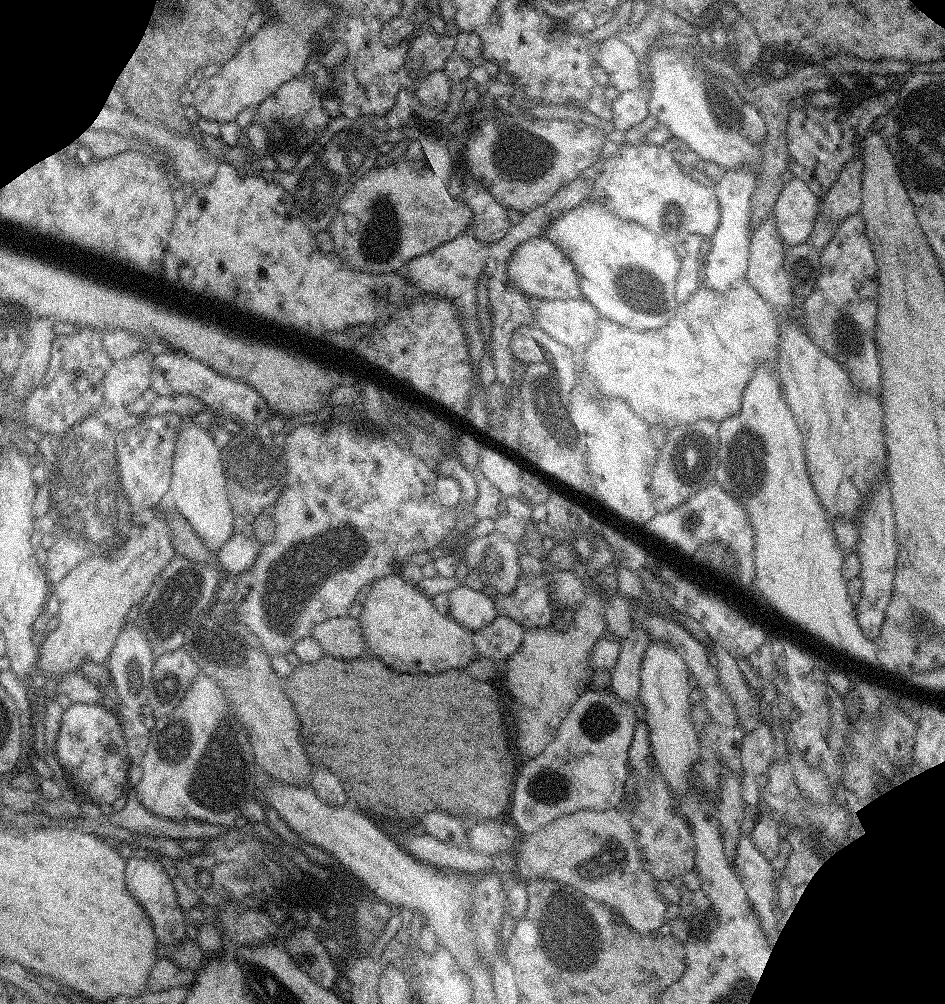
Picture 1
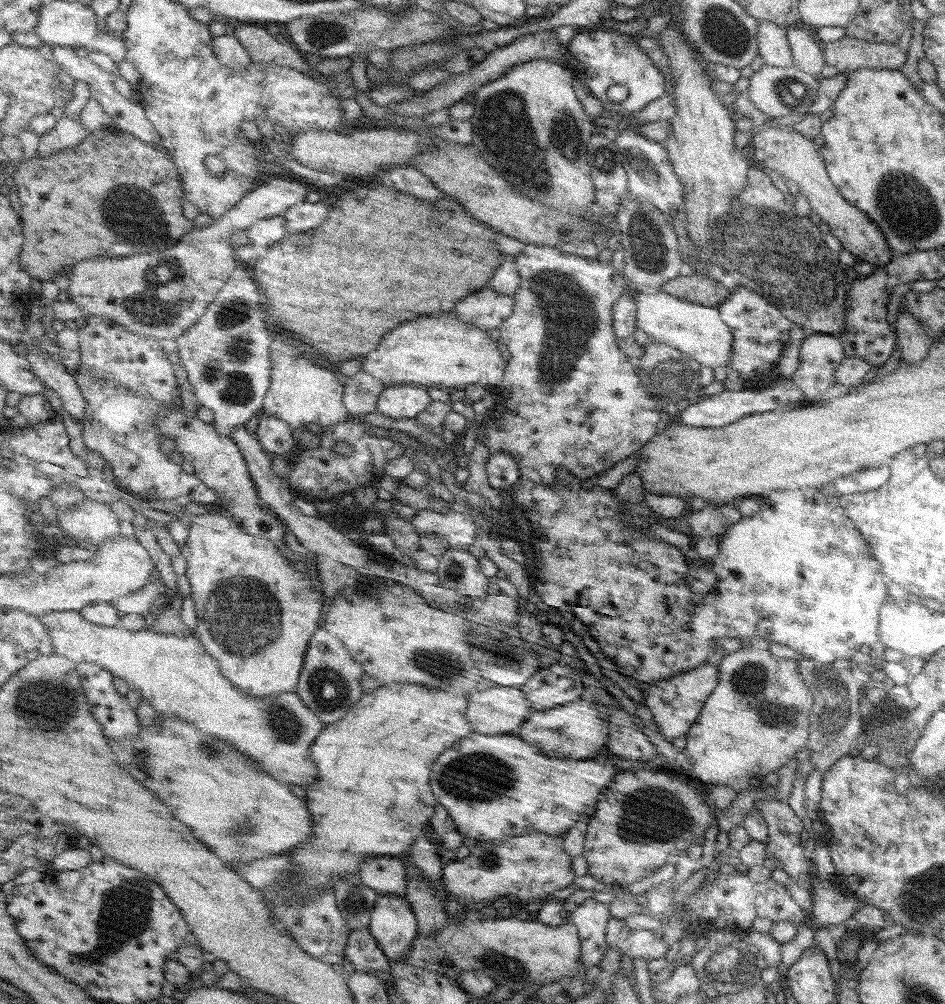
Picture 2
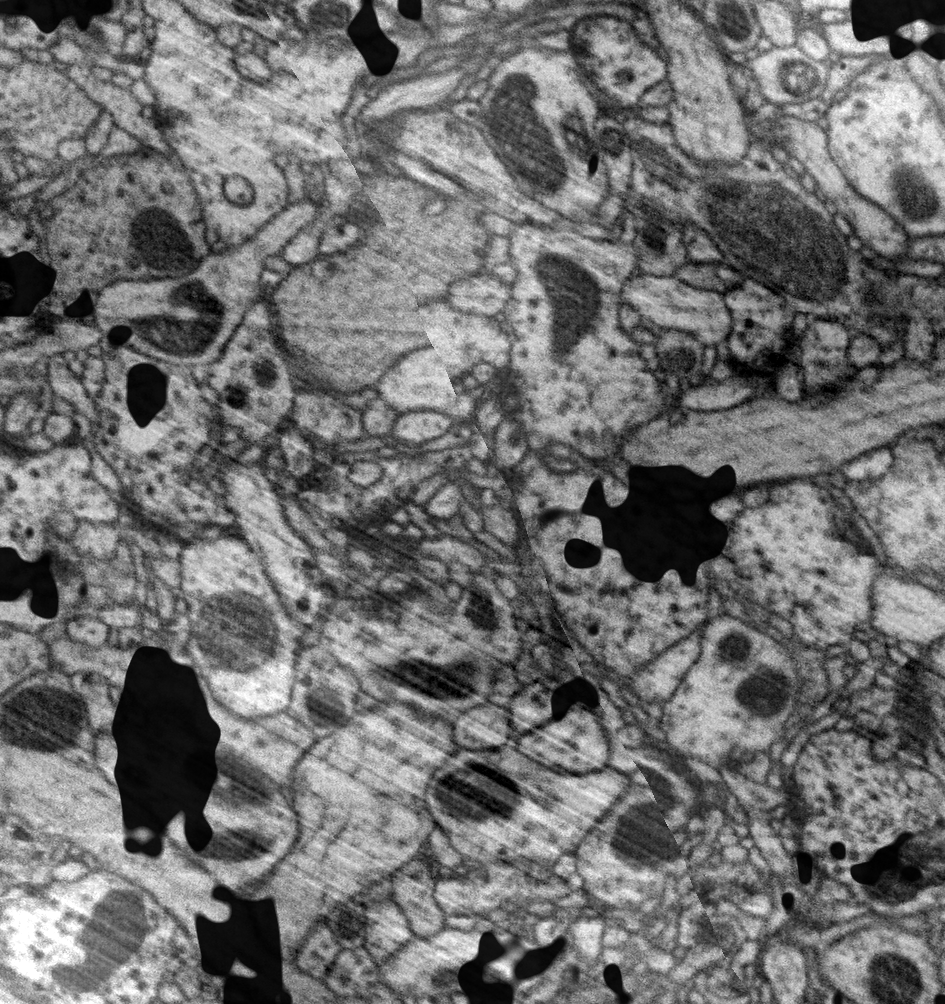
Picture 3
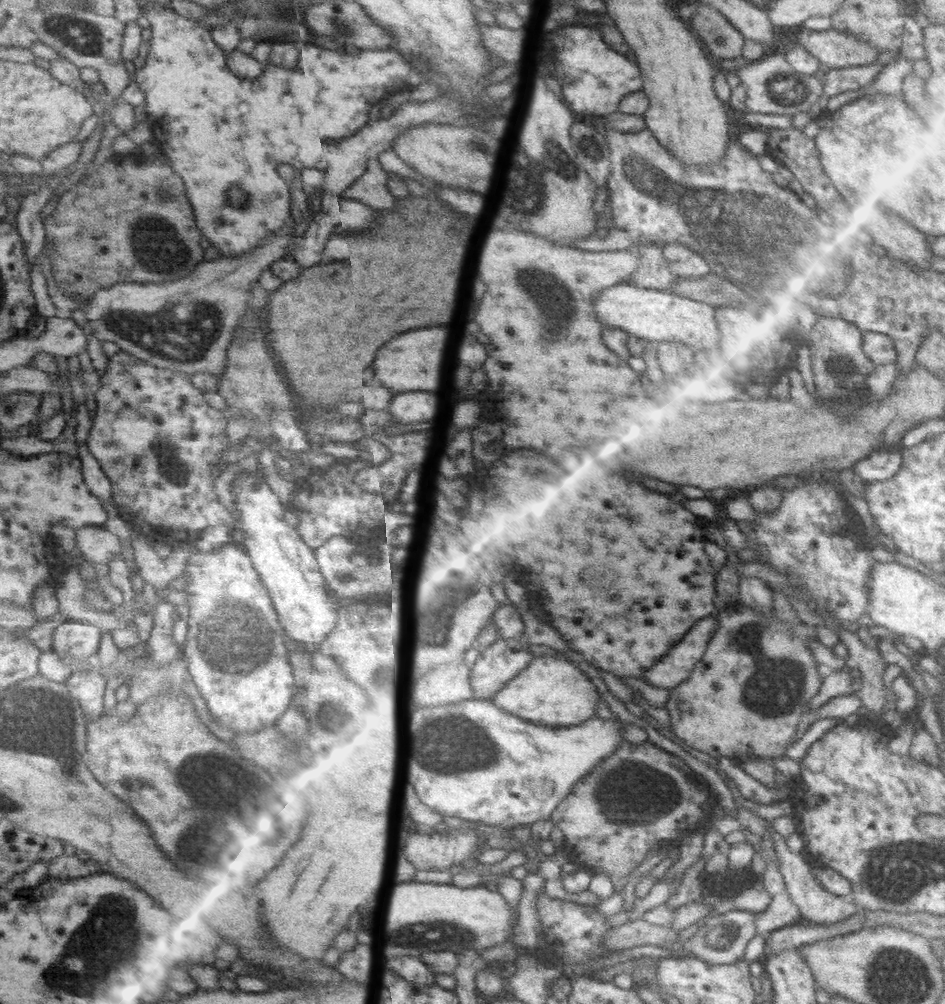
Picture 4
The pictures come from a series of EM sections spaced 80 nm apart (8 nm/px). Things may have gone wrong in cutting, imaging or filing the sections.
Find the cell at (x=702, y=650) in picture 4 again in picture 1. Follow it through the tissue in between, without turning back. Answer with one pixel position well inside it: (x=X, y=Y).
(x=452, y=269)

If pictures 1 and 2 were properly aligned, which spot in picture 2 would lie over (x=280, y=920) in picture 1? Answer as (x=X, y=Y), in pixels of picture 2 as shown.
(x=368, y=49)

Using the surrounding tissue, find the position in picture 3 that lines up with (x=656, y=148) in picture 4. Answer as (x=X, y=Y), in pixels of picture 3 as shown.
(x=674, y=137)

